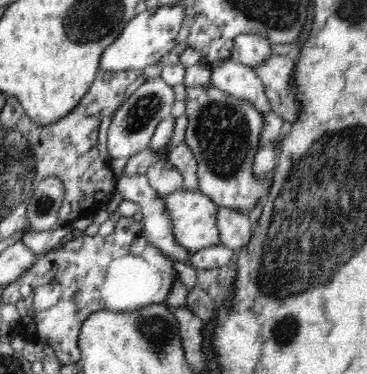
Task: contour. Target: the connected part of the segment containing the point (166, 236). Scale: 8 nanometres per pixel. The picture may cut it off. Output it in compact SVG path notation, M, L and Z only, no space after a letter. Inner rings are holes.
M122 175L117 180L117 192L122 195L122 199L132 201L140 206L139 219L141 225L143 226L143 236L148 239L148 242L159 248L159 250L166 257L170 259L177 260L178 262L186 263L186 265L191 264L191 257L193 256L188 250L176 243L174 239L172 218L168 213L165 201L162 196L159 196L150 186L149 180L146 175L134 175L126 176Z

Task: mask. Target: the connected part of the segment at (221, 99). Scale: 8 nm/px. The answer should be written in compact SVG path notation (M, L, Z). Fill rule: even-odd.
M212 84L186 87L186 112L188 125L185 131L185 141L192 149L197 162L198 191L206 194L218 207L230 208L240 213L250 213L259 202L264 200L270 191L271 174L258 177L254 175L254 156L260 146L260 130L264 117L262 113L248 100L233 97L227 92L214 87Z

